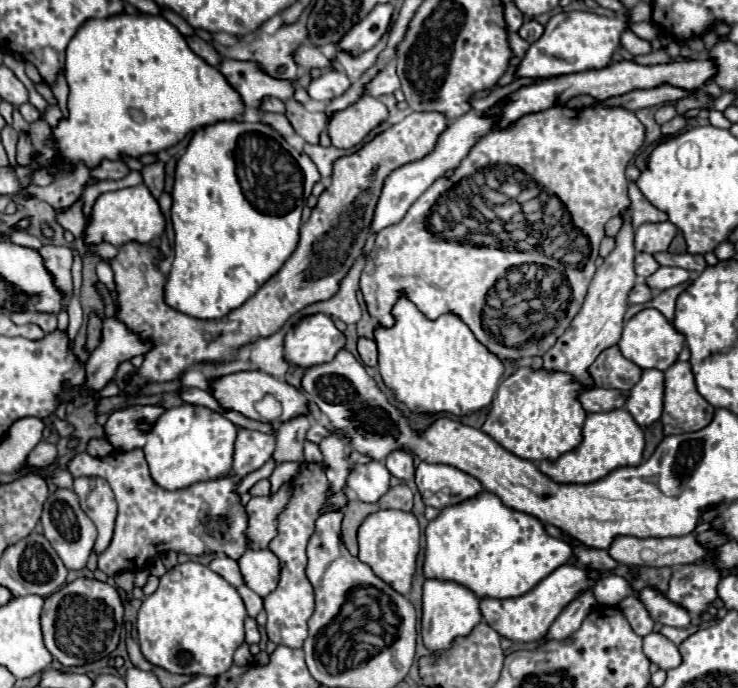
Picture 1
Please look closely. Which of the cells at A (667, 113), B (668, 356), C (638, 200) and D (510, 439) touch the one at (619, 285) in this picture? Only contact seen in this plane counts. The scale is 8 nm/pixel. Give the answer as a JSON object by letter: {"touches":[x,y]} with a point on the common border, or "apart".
{"A":"apart","B":{"touches":[621,333]},"C":{"touches":[631,219]},"D":{"touches":[567,374]}}

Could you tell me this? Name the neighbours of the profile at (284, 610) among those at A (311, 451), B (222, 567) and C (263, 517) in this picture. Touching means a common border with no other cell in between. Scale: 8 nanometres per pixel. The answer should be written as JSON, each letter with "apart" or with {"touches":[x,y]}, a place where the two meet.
{"A":{"touches":[313,462]},"B":"apart","C":{"touches":[280,513]}}

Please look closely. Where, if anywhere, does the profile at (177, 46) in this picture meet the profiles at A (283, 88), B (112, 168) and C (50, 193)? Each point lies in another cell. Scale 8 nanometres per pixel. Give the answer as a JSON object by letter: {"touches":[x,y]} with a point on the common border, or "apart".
{"A":{"touches":[233,88]},"B":{"touches":[103,161]},"C":{"touches":[84,165]}}

